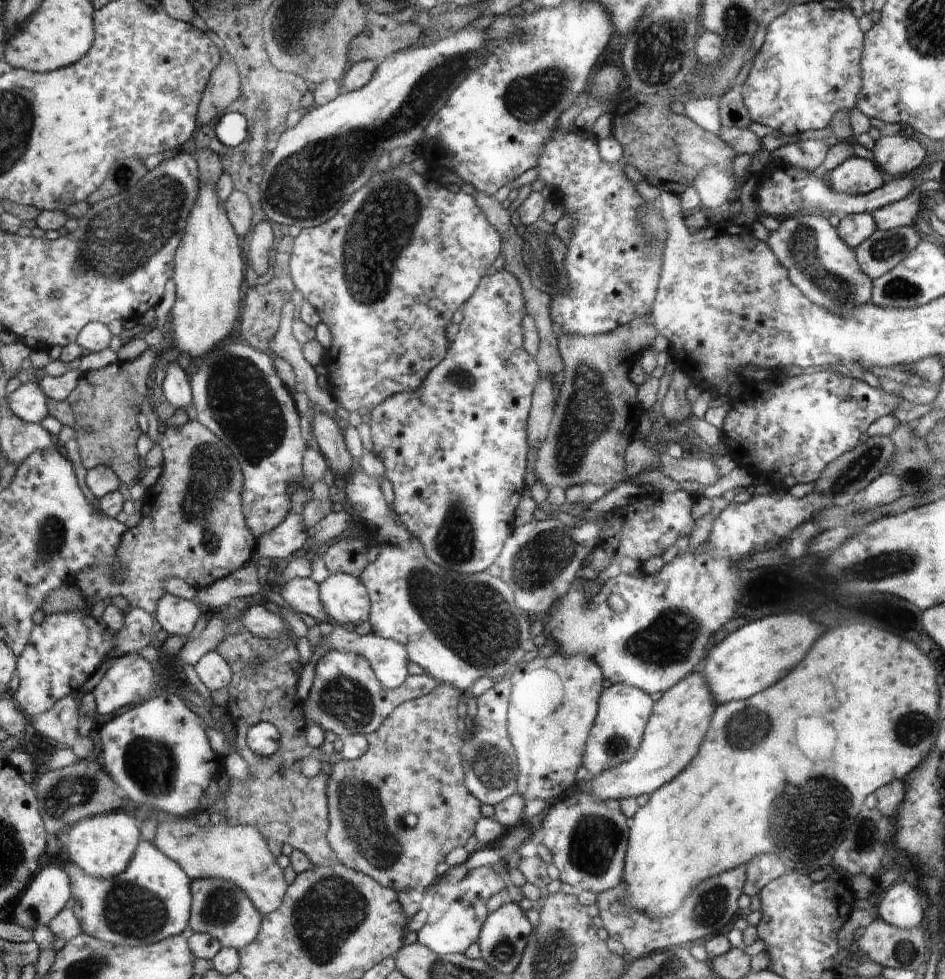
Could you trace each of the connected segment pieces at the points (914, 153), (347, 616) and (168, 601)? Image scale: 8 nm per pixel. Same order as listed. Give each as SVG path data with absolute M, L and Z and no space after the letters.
M882 136L873 148L874 159L886 176L910 175L924 162L925 150L912 138Z
M335 573L318 584L322 607L336 625L354 624L355 626L369 621L372 602L369 599L365 582L346 573Z
M166 593L153 616L168 634L188 639L189 634L198 630L198 618L206 612L208 610L196 600L188 601Z

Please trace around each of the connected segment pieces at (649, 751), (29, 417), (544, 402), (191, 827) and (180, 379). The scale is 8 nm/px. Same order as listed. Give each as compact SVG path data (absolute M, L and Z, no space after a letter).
M699 671L690 674L673 689L666 690L653 706L653 715L645 730L641 749L630 758L630 762L596 774L590 782L582 783L584 786L580 786L580 792L598 800L622 800L630 796L636 798L640 794L652 794L656 788L676 778L698 754L698 748L704 740L710 718L716 713L717 706L717 700L704 674Z
M28 382L21 384L19 388L6 393L6 406L18 416L23 422L40 423L49 415L49 399L46 394L40 390L40 386L36 382Z
M538 378L538 386L534 386L532 412L529 414L530 447L538 449L548 434L548 426L554 413L557 397L554 396L552 382L546 378Z
M170 818L158 826L152 844L162 854L173 859L193 880L216 878L236 884L249 896L262 917L274 912L284 900L286 882L282 870L276 866L265 836L254 826L229 826L223 821L202 828L194 819Z
M167 362L165 372L163 390L166 401L176 410L193 412L192 387L186 372L177 362Z

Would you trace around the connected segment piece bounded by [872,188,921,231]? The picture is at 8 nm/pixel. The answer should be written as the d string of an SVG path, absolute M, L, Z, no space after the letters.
M914 188L910 196L872 212L877 229L888 231L902 226L915 226L921 210L920 193L918 188Z

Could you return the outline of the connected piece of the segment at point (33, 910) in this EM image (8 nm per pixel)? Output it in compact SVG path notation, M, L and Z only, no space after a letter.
M56 866L41 868L38 874L32 877L29 885L19 895L13 908L13 920L22 928L36 930L37 926L48 926L65 907L70 900L70 880L68 874Z

